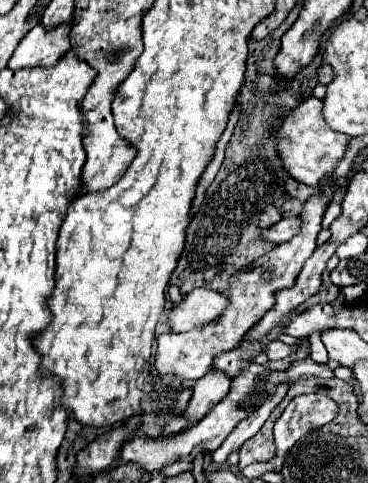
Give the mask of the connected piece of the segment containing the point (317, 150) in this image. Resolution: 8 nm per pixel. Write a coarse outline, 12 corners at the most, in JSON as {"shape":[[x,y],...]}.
{"shape":[[308,97],[278,131],[296,181],[318,187],[346,155],[348,135],[328,127]]}

